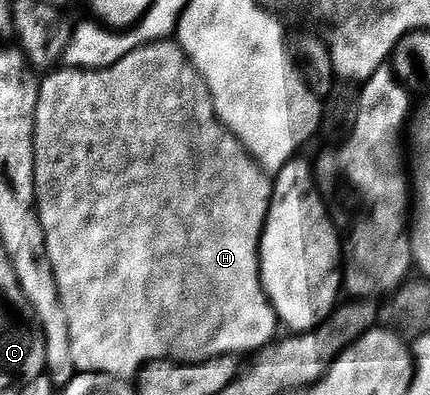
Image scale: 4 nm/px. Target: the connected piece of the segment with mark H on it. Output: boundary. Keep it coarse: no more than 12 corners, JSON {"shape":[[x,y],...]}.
{"shape":[[181,45],[40,85],[75,370],[279,336],[274,183]]}

